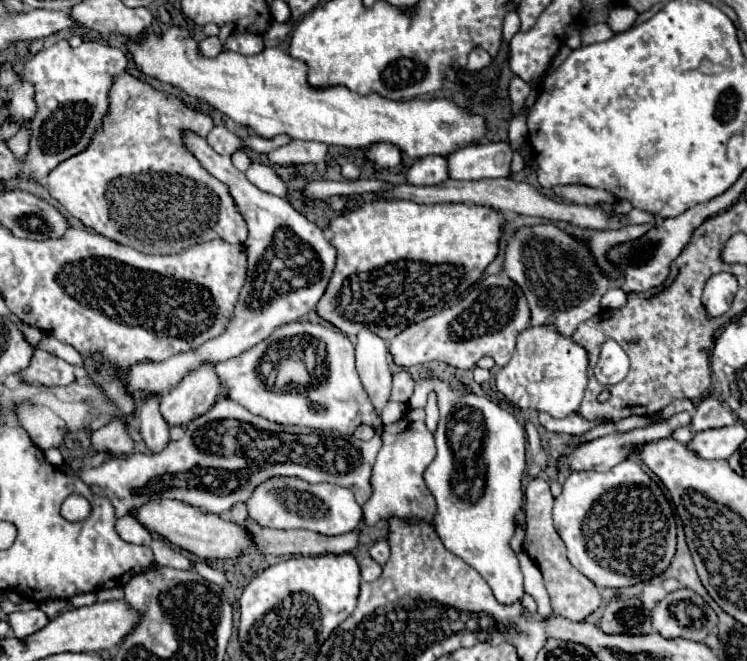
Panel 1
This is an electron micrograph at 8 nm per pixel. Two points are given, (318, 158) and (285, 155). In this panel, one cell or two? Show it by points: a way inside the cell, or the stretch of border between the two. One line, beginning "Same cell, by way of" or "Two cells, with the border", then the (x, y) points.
Same cell, by way of (302, 156)

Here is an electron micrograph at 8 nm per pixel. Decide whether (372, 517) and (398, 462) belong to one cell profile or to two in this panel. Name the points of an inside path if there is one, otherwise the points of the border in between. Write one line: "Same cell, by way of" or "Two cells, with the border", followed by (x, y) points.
Same cell, by way of (378, 506)

